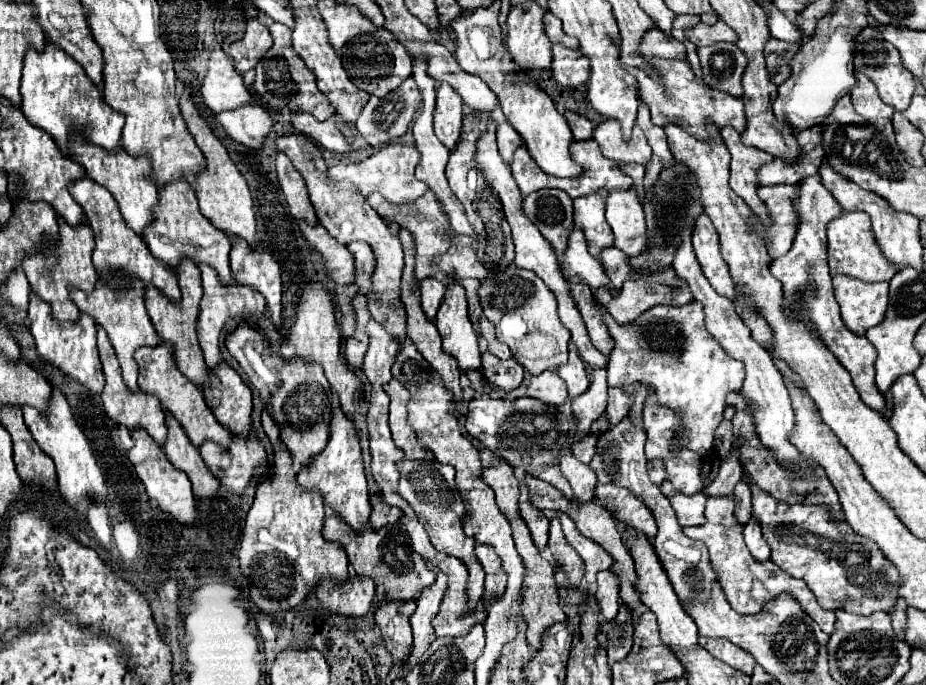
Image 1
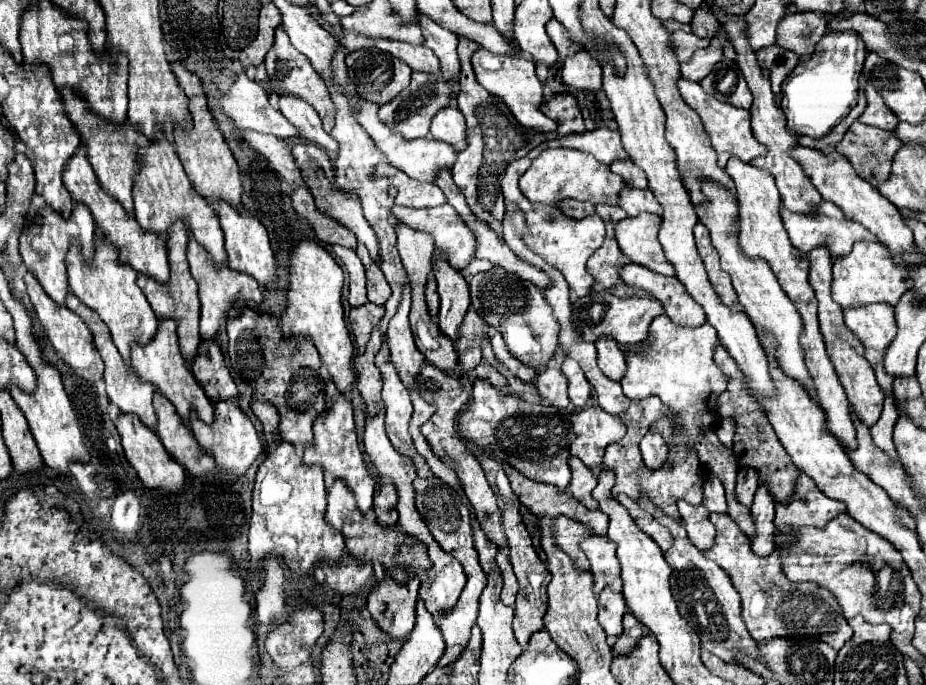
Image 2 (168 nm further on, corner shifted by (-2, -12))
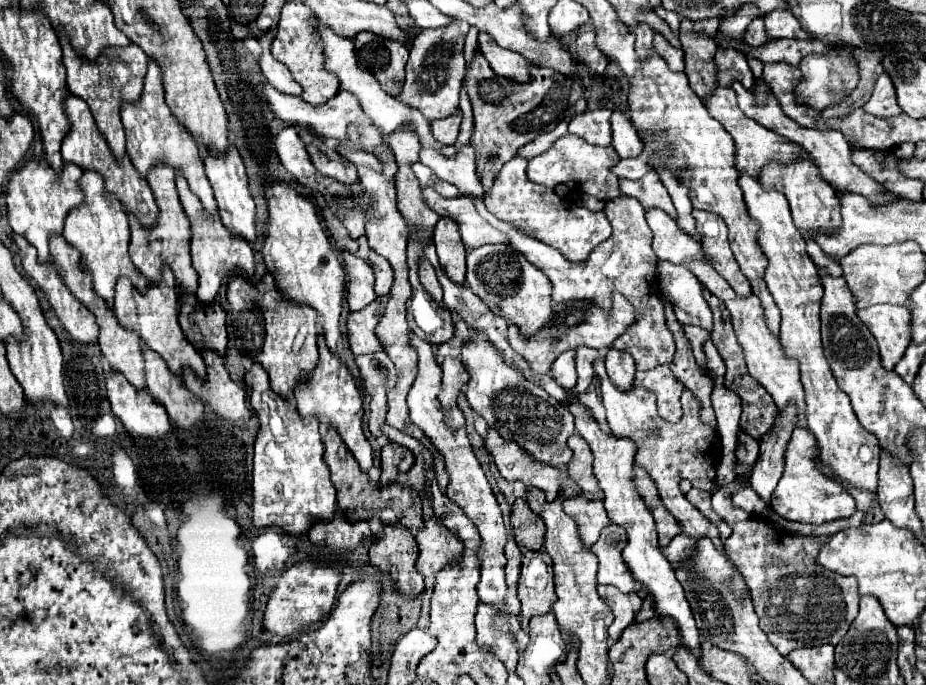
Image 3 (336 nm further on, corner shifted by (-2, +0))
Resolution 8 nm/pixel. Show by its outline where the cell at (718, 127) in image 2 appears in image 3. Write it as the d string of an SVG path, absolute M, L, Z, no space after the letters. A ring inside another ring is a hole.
M714 87L712 95L704 101L706 109L710 111L710 115L714 119L718 119L722 123L722 127L732 135L734 139L734 147L736 147L736 167L740 171L746 171L750 175L754 175L756 179L760 177L758 171L762 169L762 165L766 165L768 161L778 161L778 163L790 163L790 155L794 155L794 147L790 145L788 139L772 133L770 129L762 127L760 123L756 123L754 119L746 117L742 113L742 109L736 103L736 93L734 89L722 89L722 87Z

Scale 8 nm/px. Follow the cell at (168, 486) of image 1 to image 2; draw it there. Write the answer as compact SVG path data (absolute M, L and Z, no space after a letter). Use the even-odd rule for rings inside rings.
M120 413L118 421L116 421L116 429L118 429L120 437L122 437L122 447L124 447L126 459L136 469L140 481L148 489L164 489L164 491L180 491L182 489L184 467L178 465L176 459L170 457L170 453L166 451L166 447L158 439L158 435L152 429L148 429L146 425L142 425L140 419L138 419L138 415Z

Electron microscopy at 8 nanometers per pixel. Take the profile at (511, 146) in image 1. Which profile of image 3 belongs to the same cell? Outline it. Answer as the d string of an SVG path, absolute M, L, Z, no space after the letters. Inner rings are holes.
M516 155L502 167L490 195L484 197L488 211L502 221L514 223L520 231L526 231L526 235L532 235L534 239L558 249L568 261L572 263L586 261L590 251L598 243L606 241L612 233L606 215L602 211L594 213L584 207L578 207L572 201L560 199L552 189L530 183L526 179L526 163L528 163L526 159Z

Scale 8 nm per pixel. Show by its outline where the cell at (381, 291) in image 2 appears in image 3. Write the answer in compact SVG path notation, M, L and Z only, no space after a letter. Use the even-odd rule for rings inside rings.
M360 237L358 243L360 243L360 249L358 249L356 255L358 255L360 259L366 259L366 261L372 265L372 269L374 269L374 277L376 277L374 291L376 291L376 295L386 295L386 293L390 291L390 287L392 287L392 281L394 281L394 273L392 273L390 263L388 263L384 257L380 257L380 255L366 243L366 237Z

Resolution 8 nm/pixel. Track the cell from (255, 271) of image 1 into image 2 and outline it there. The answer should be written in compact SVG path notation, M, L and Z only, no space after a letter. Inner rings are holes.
M218 203L218 219L226 237L226 253L228 253L228 267L234 271L242 271L252 275L260 285L268 285L276 277L276 265L274 255L268 241L268 231L262 227L262 223L250 215L246 207L242 211L234 211L228 203Z

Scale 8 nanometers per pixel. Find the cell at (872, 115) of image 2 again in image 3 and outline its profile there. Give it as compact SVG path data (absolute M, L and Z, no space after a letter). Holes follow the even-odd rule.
M882 73L876 81L874 93L870 97L870 101L862 107L866 113L876 115L876 117L894 117L898 113L902 113L902 109L898 107L896 101L896 91L894 85L890 81L890 77L886 73Z

